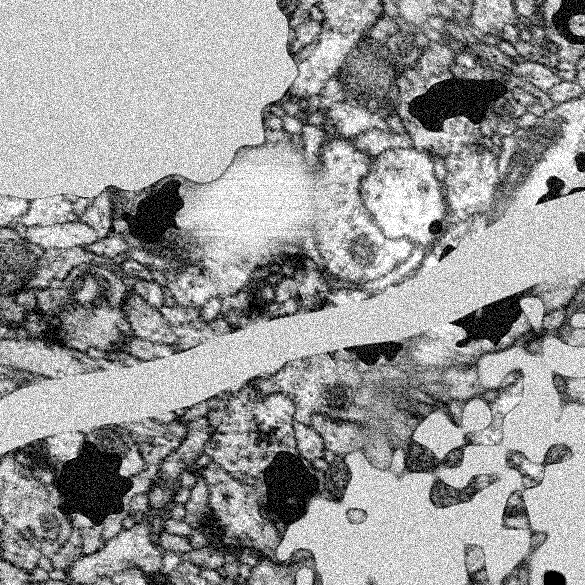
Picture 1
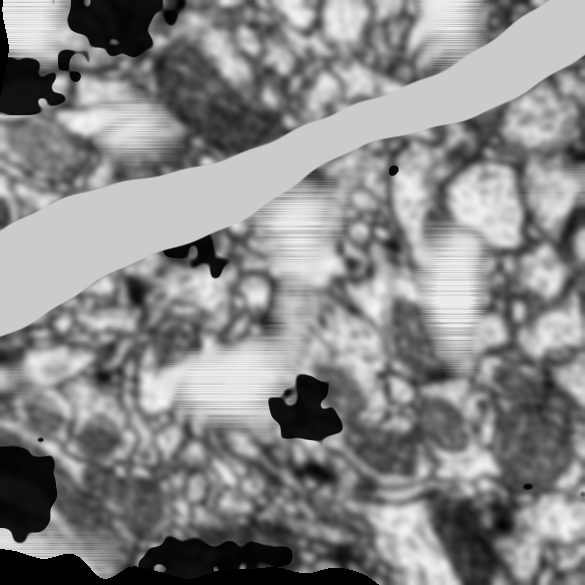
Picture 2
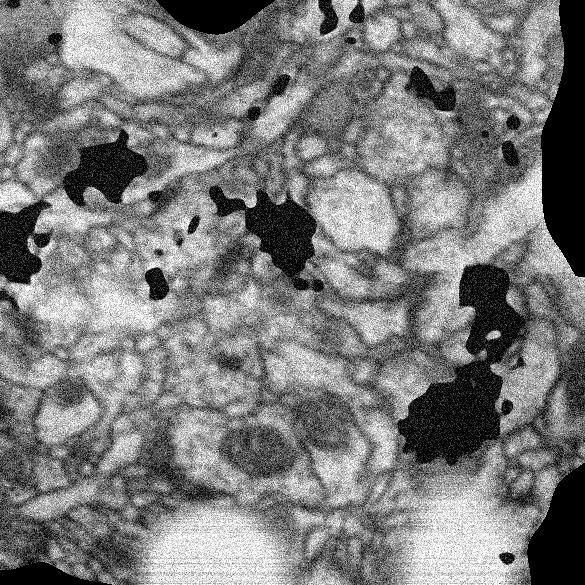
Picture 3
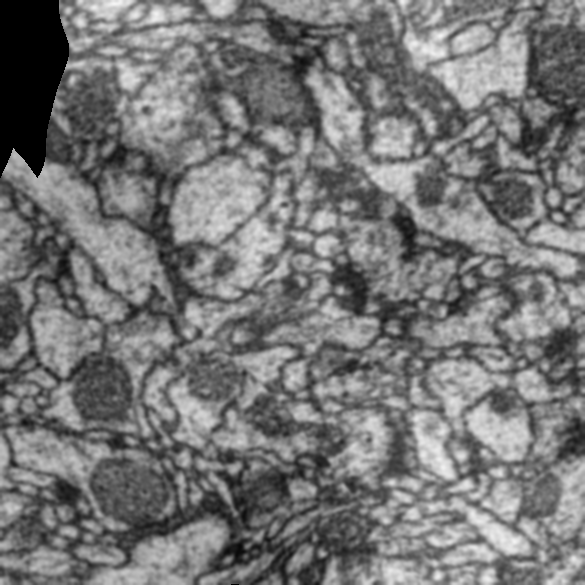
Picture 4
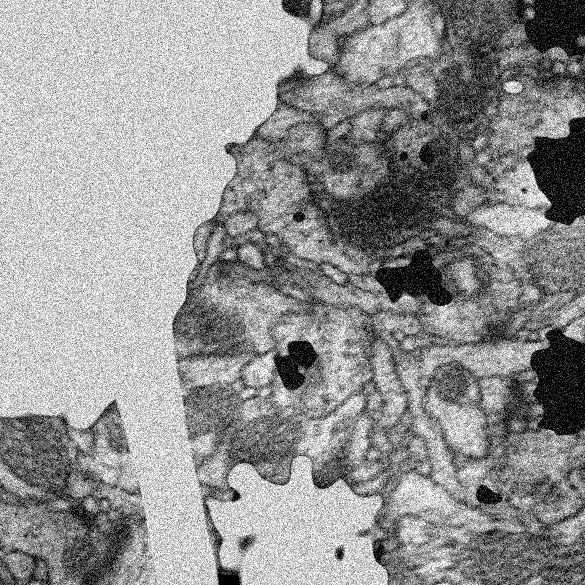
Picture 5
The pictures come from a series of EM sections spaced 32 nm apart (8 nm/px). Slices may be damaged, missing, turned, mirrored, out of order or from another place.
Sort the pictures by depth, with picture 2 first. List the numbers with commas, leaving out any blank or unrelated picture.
2, 5, 1, 3, 4

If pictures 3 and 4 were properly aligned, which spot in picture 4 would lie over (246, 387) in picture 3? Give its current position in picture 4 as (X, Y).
(323, 388)

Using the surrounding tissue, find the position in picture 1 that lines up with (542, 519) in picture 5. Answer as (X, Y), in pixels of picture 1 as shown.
(34, 563)

